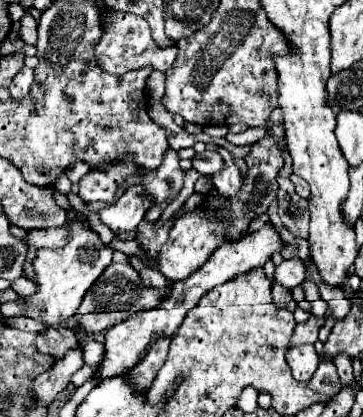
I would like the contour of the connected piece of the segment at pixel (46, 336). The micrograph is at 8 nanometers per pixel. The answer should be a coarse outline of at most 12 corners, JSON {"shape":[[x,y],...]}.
{"shape":[[47,327],[37,335],[37,351],[57,359],[77,347],[77,331]]}

